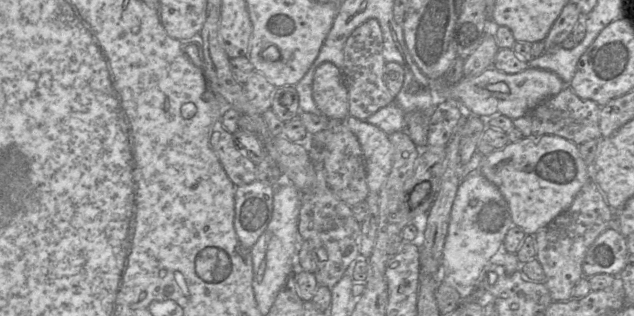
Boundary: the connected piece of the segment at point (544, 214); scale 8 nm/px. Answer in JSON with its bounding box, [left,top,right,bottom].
[479,135,589,235]

